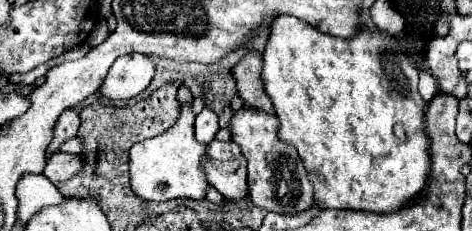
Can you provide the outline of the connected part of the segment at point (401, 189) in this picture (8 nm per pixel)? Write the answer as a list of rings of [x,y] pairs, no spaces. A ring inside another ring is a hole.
[[[276,16],[270,24],[270,34],[268,34],[268,42],[266,48],[262,52],[262,82],[264,82],[264,90],[270,96],[276,116],[280,120],[280,130],[278,130],[278,138],[292,144],[298,150],[298,156],[302,158],[306,170],[308,170],[308,180],[314,186],[314,200],[324,204],[324,208],[350,208],[350,210],[368,210],[368,212],[394,212],[398,208],[402,208],[404,204],[412,202],[416,198],[416,194],[422,192],[422,188],[426,186],[428,180],[428,172],[430,172],[430,152],[428,152],[428,136],[424,132],[424,108],[426,102],[422,100],[422,96],[418,94],[418,68],[416,64],[410,60],[410,56],[402,50],[402,44],[398,40],[398,36],[392,36],[388,32],[382,30],[368,30],[368,28],[360,28],[352,38],[336,38],[336,36],[328,36],[316,28],[312,28],[310,24],[294,18],[294,16]],[[402,122],[404,130],[408,134],[406,142],[400,142],[394,136],[394,124]]]

